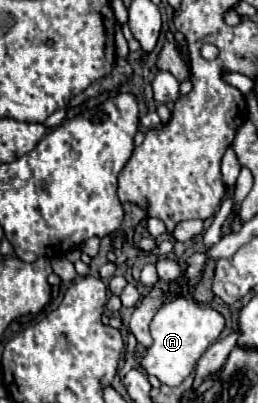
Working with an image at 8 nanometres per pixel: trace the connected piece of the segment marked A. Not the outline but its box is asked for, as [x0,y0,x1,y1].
[140,298,224,386]

